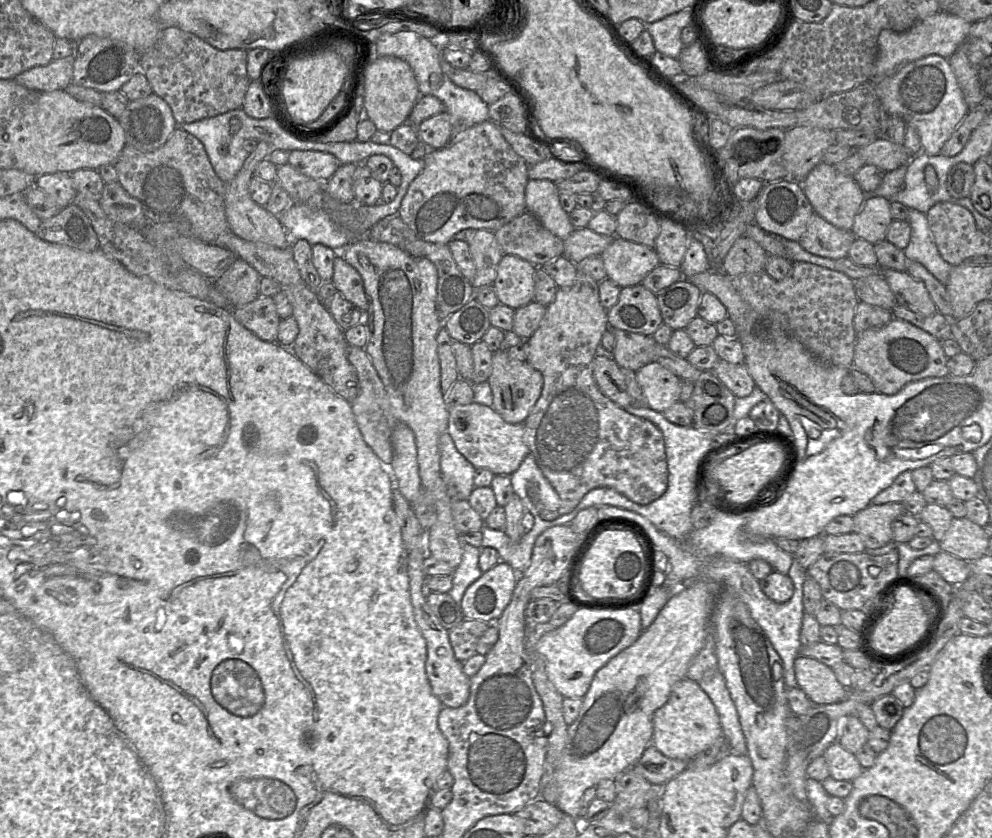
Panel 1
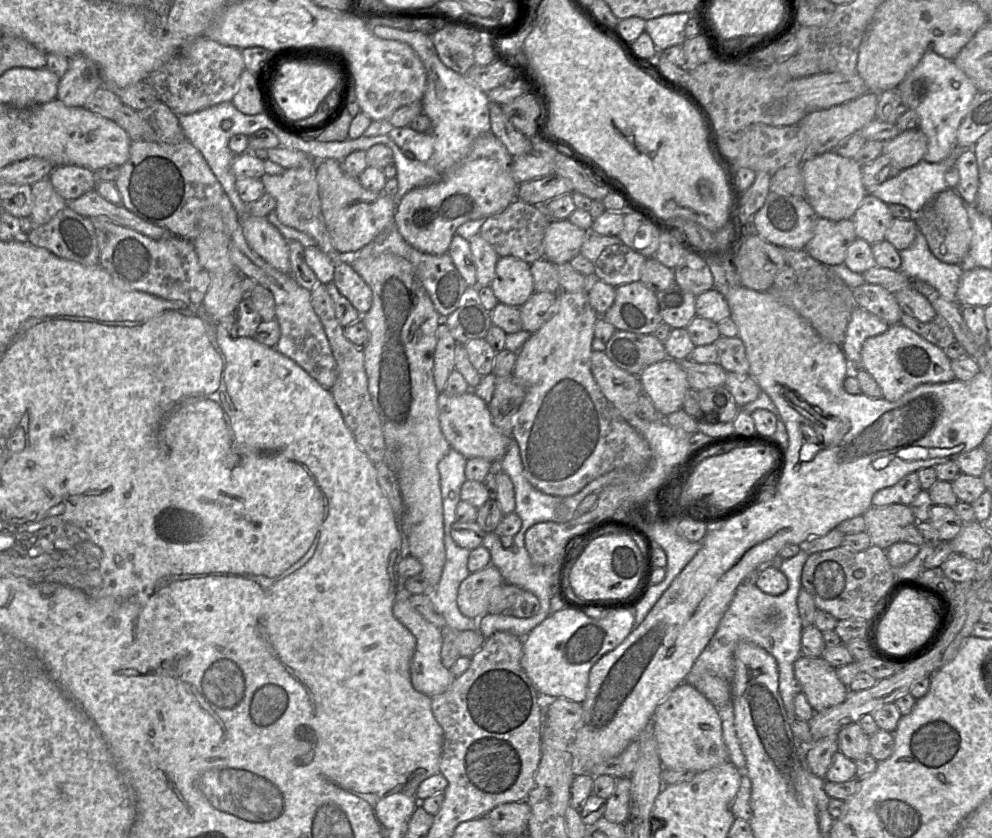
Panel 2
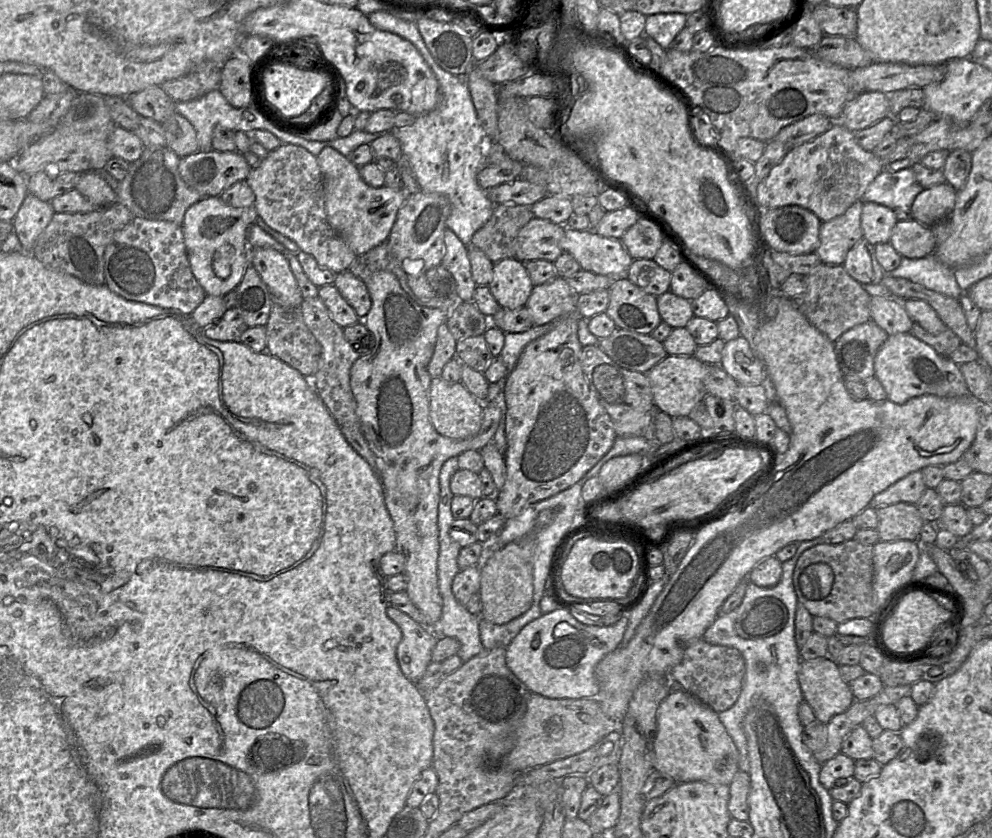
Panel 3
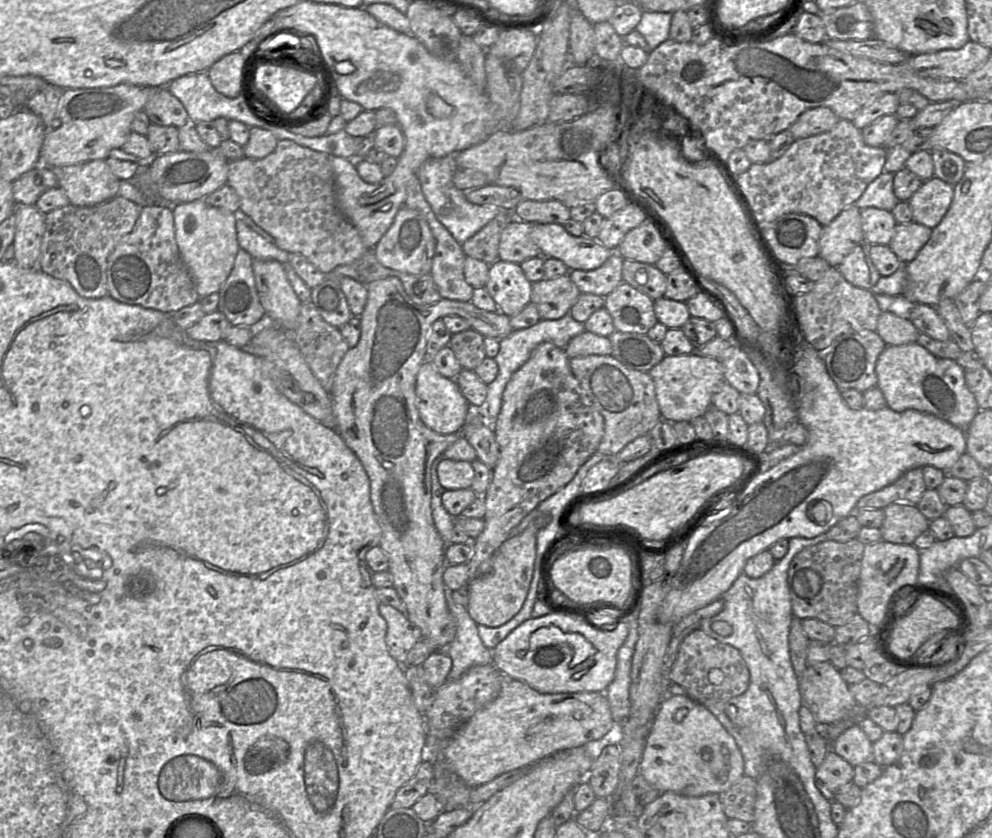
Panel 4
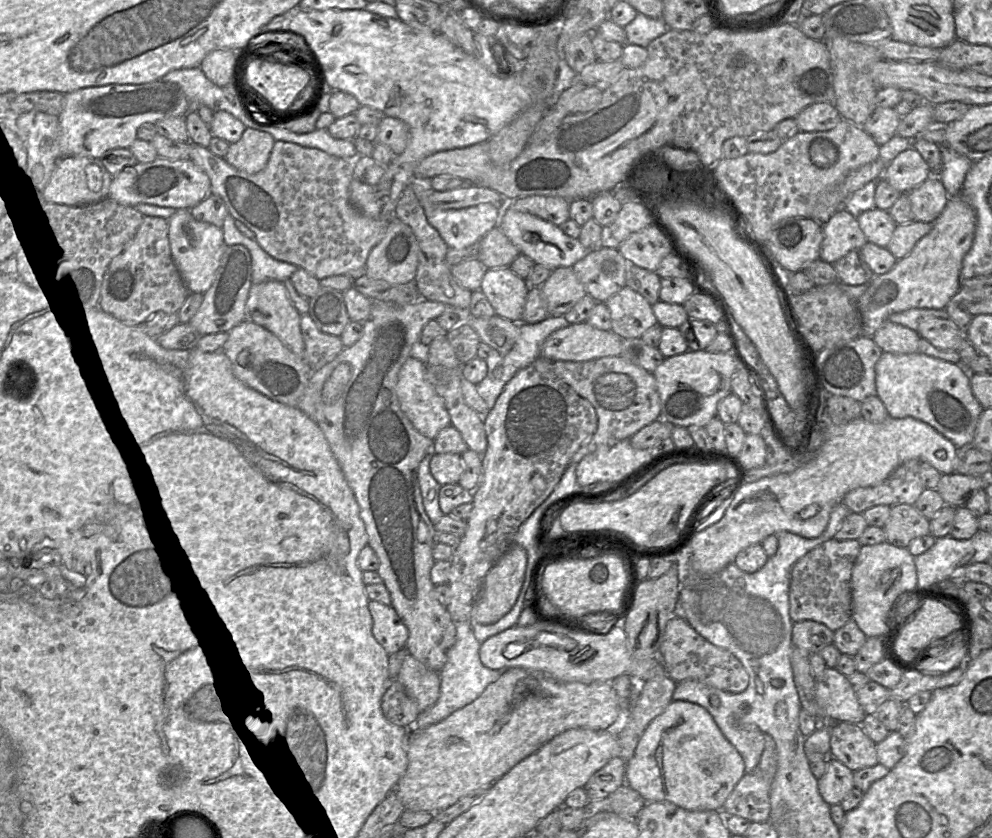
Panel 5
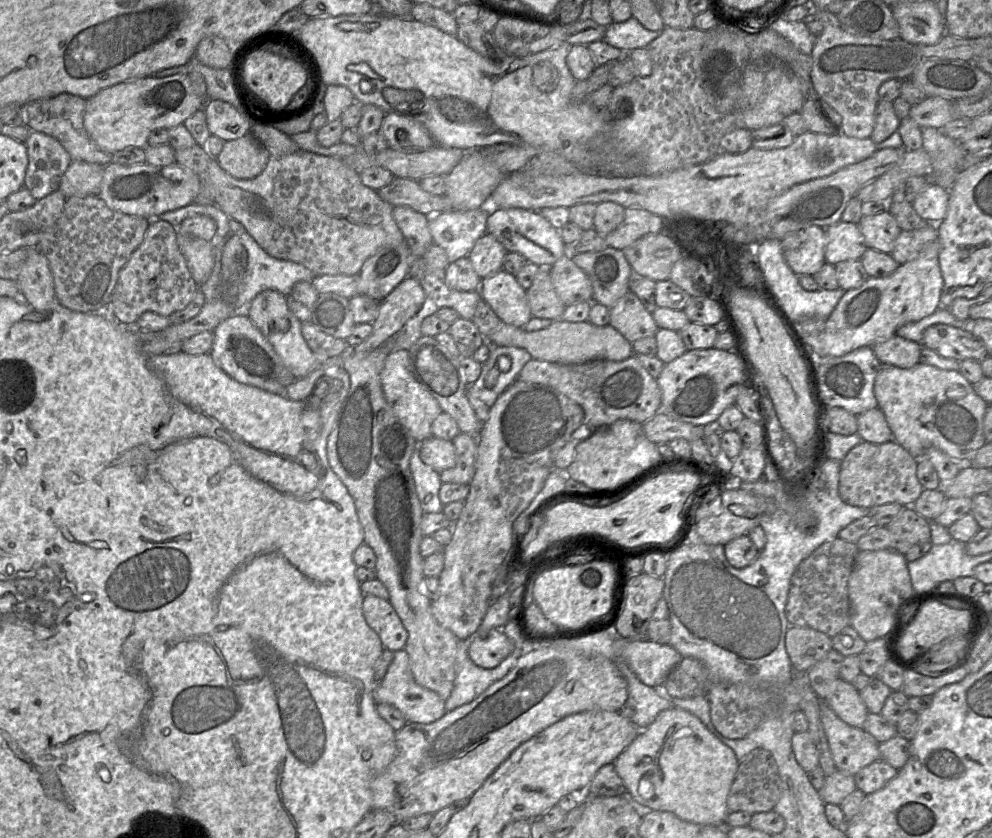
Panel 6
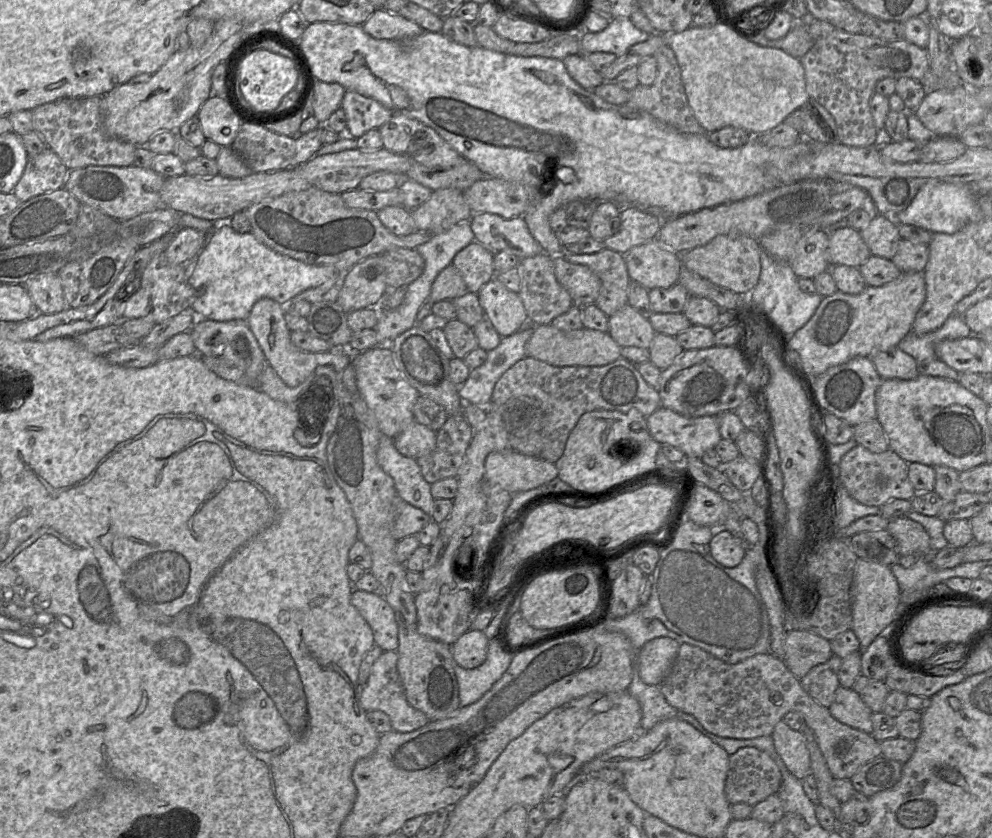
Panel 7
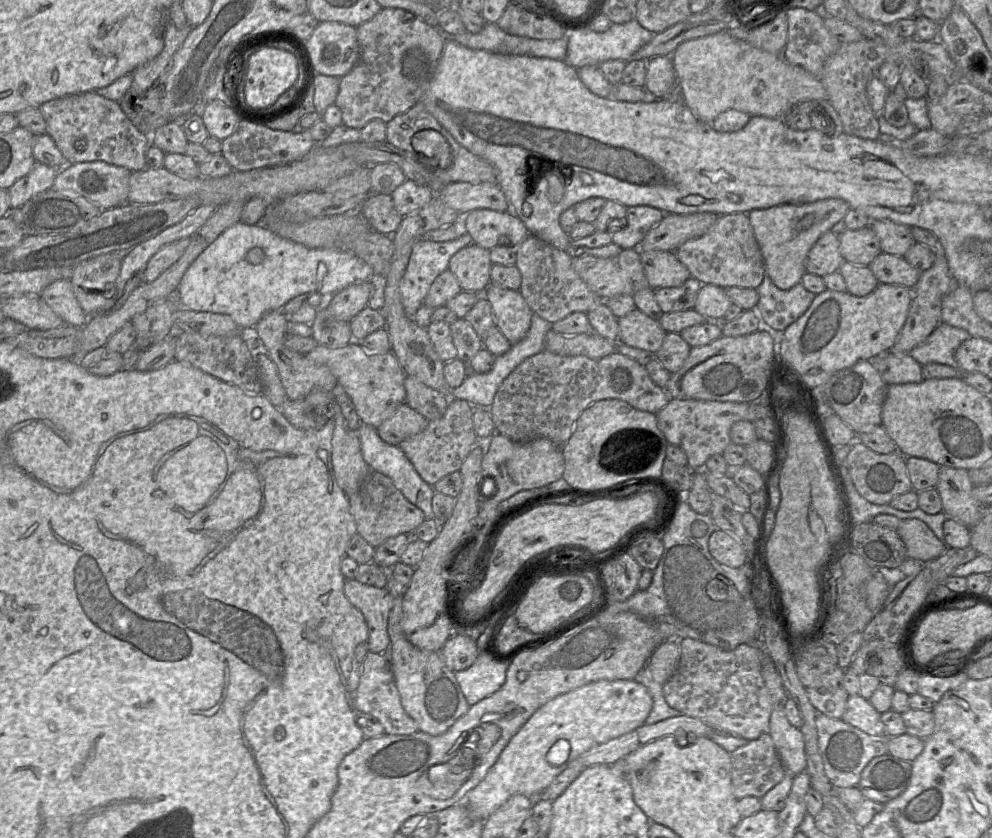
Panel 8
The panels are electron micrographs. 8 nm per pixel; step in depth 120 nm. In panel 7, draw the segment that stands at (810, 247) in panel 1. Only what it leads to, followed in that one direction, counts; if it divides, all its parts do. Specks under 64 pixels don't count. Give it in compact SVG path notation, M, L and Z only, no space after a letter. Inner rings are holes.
M851 226L830 231L828 261L831 266L860 267L871 256L861 232Z

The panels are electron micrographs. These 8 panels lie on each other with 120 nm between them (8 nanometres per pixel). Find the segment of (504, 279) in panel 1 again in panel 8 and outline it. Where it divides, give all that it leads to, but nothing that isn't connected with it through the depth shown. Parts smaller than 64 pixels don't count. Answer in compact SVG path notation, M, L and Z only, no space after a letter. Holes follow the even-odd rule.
M490 283L483 295L490 302L495 325L503 335L515 344L529 331L533 311L520 293Z

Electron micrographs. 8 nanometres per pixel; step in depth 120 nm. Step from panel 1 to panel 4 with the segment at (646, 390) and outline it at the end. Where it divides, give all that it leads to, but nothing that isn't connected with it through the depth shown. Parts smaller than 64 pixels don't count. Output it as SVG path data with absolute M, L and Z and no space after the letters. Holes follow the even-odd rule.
M696 354L666 355L648 373L654 382L661 418L670 423L691 422L697 417L704 416L712 406L714 393L725 382L721 360Z

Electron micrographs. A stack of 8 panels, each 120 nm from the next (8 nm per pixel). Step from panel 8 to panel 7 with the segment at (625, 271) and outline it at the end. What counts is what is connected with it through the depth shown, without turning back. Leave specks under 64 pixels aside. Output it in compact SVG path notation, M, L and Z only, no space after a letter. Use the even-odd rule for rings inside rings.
M551 256L559 283L570 293L576 305L595 303L601 288L599 277L587 266L569 262L564 256Z

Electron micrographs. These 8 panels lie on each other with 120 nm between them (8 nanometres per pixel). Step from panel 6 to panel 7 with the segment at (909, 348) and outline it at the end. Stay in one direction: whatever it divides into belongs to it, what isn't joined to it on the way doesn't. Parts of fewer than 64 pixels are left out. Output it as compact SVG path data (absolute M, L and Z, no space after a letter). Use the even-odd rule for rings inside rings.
M898 346L873 354L872 362L882 379L910 380L920 374L916 359Z

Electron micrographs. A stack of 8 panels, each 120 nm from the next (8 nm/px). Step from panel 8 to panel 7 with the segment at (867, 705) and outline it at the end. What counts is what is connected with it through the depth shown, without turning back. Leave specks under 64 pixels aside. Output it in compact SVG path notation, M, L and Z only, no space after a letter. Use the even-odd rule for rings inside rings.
M839 686L835 692L834 701L828 709L839 722L869 735L872 734L871 717L873 712L854 689Z

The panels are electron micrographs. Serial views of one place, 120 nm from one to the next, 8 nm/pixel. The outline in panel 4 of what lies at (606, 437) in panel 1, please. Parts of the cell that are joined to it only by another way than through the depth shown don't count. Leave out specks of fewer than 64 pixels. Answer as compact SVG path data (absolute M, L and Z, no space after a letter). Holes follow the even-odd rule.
M543 342L512 375L504 389L501 409L493 425L499 445L499 458L492 468L492 480L488 489L483 496L479 496L485 502L485 527L473 540L473 555L465 563L469 571L469 582L489 571L491 558L509 538L510 531L542 501L569 483L598 449L604 434L604 418L581 389L571 371L569 359L563 348L551 342Z

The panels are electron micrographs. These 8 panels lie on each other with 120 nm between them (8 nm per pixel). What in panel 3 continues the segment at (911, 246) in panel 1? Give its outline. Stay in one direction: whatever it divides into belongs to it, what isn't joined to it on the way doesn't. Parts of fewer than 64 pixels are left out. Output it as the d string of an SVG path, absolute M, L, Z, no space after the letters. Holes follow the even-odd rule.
M934 253L920 259L902 257L900 266L887 273L895 278L904 278L923 287L959 300L964 293L955 278L955 269L946 266Z

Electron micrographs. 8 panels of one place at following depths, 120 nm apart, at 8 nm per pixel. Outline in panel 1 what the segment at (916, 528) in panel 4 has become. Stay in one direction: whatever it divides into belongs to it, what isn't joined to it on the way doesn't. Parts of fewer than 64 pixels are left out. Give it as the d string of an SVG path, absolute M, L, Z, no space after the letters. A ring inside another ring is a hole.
M889 502L885 504L870 504L856 513L854 518L855 532L857 532L865 545L865 549L881 548L893 540L892 524L897 517L906 513L901 502Z

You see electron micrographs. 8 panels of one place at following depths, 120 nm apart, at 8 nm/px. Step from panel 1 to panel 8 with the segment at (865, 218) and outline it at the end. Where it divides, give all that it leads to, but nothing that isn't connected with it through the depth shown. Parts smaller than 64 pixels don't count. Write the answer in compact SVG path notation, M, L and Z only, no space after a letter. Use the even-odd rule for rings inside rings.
M888 219L873 220L870 226L878 240L882 252L896 256L904 256L916 242L911 227Z

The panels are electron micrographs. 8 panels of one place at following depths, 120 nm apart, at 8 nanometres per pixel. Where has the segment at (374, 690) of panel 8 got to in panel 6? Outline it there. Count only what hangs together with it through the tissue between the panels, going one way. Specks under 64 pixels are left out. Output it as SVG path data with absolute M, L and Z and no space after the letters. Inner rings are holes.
M404 649L394 652L387 673L377 685L373 697L377 704L387 703L399 709L408 723L430 724L446 713L446 701L442 700L437 693L418 685L414 680L409 655Z

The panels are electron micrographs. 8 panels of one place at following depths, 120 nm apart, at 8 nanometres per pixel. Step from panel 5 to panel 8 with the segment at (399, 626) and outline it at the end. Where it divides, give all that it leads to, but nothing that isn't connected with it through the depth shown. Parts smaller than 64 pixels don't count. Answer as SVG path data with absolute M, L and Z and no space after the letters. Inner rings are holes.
M345 579L344 593L350 603L364 616L368 627L368 649L373 653L387 653L390 648L388 618L395 596L387 588L376 588L355 579Z

